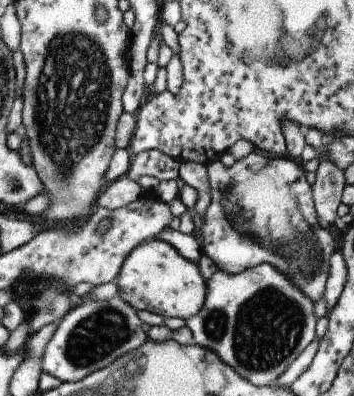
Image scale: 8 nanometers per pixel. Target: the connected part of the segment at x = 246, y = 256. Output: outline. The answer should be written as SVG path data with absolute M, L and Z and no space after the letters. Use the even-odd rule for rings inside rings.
M251 151L245 159L237 159L231 167L221 165L219 159L213 159L211 165L207 165L207 179L211 187L211 203L205 209L203 217L203 253L213 259L217 265L217 271L223 271L227 275L237 275L247 269L255 269L261 263L271 263L277 271L285 273L301 293L305 293L309 299L317 301L323 297L325 279L329 275L329 259L335 253L335 243L329 233L329 229L323 229L317 219L315 203L313 203L313 189L305 181L305 171L301 163L265 155L261 151ZM229 191L229 203L227 203L227 215L225 219L225 205L221 205L221 195Z

